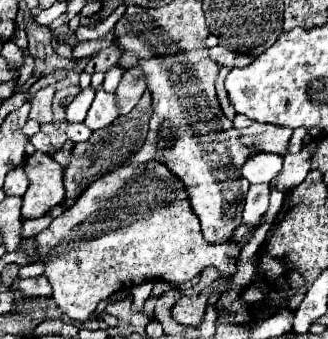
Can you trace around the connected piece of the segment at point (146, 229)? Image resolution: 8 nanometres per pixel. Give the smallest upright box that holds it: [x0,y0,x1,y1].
[22,162,236,322]

